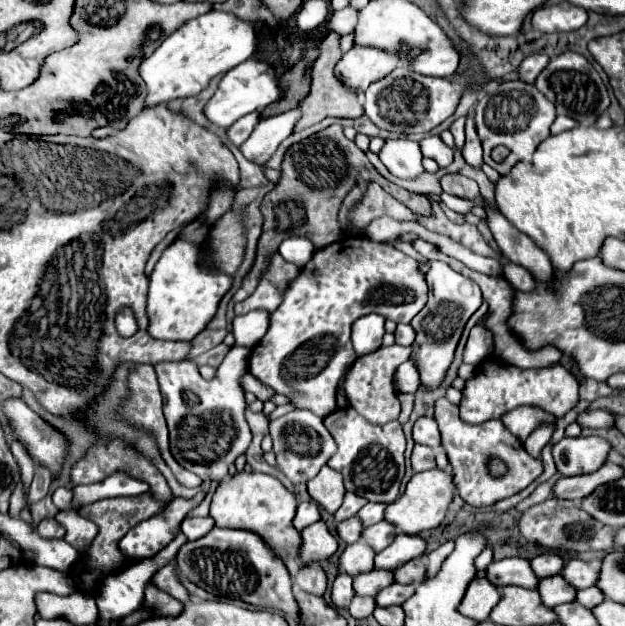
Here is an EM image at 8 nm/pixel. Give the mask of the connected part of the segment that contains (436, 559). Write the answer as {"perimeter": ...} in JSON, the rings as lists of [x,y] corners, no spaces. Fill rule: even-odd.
{"perimeter":[[[445,543],[445,545],[437,547],[435,551],[431,551],[427,555],[427,577],[435,577],[437,575],[441,563],[451,555],[451,551],[453,551],[453,543]]]}

